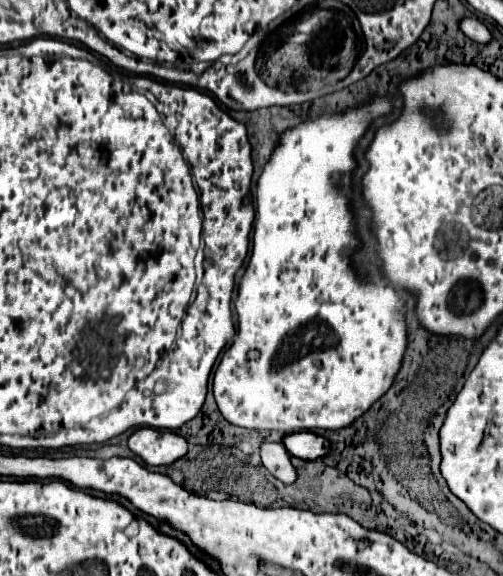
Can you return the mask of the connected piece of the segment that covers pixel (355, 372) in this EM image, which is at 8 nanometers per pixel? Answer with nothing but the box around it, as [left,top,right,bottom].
[213,98,407,432]

